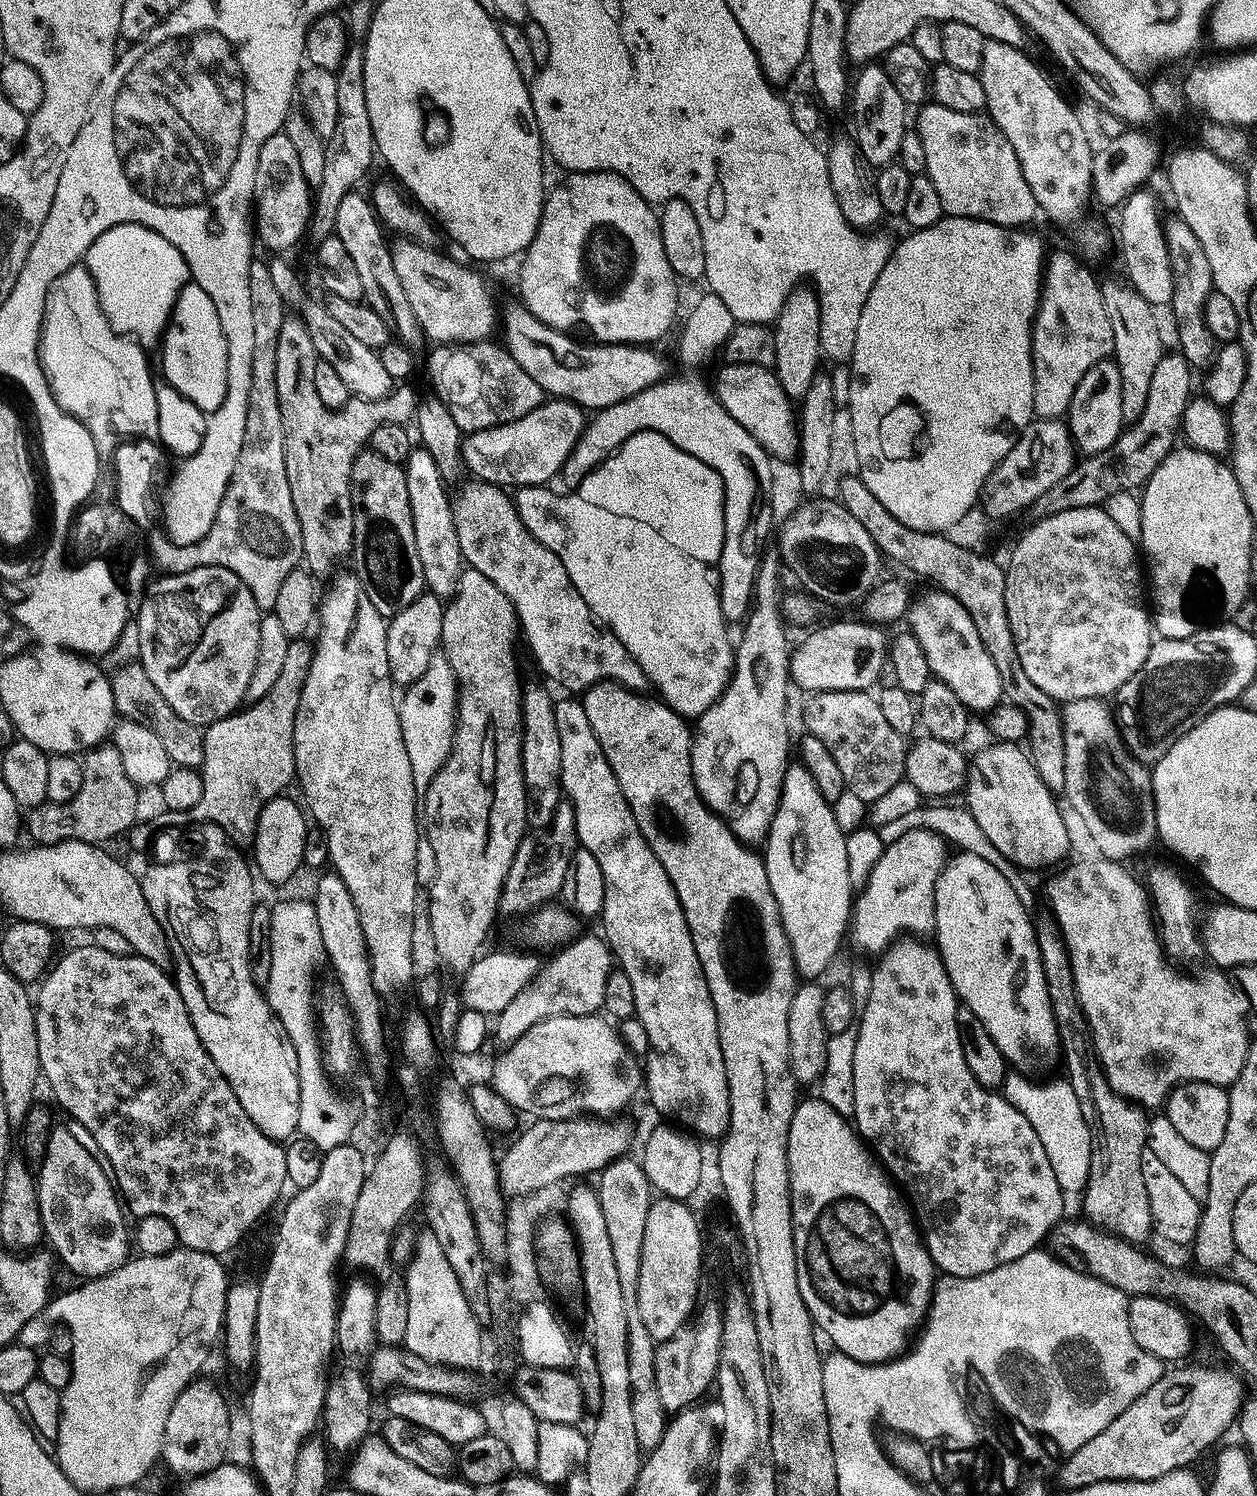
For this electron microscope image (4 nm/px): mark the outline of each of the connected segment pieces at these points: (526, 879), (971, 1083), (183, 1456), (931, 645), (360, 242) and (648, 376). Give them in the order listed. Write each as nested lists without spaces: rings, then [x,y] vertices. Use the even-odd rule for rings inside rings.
[[[561,805],[553,817],[549,831],[551,831],[549,835],[527,835],[520,843],[514,866],[511,867],[507,882],[504,884],[503,898],[500,899],[499,911],[503,915],[504,913],[508,916],[533,913],[563,893],[570,862],[576,849],[579,848],[576,811],[571,805]],[[542,851],[544,852],[541,854]],[[540,854],[541,860],[535,860]]]
[[[901,938],[901,939],[899,939],[899,940],[897,940],[897,941],[896,941],[896,943],[895,943],[895,944],[893,944],[893,945],[892,945],[892,947],[891,947],[891,948],[889,948],[889,949],[888,949],[888,951],[887,951],[887,952],[885,952],[885,953],[883,953],[883,955],[881,955],[881,956],[880,956],[880,957],[879,957],[879,960],[878,960],[878,963],[880,963],[880,965],[878,965],[878,966],[877,966],[877,968],[874,968],[874,971],[873,971],[873,972],[872,972],[872,989],[871,989],[871,990],[870,990],[870,998],[869,998],[869,999],[868,999],[868,1001],[867,1001],[867,1002],[866,1002],[866,1006],[865,1006],[865,1007],[864,1007],[864,1009],[862,1009],[862,1015],[861,1015],[861,1016],[860,1016],[860,1017],[859,1017],[859,1020],[858,1020],[858,1050],[854,1050],[854,1110],[855,1110],[855,1111],[856,1111],[856,1114],[855,1114],[855,1117],[854,1117],[854,1127],[855,1127],[855,1129],[856,1129],[856,1131],[857,1131],[857,1133],[859,1133],[859,1135],[860,1135],[860,1136],[861,1136],[861,1137],[863,1137],[863,1139],[864,1139],[864,1140],[865,1140],[865,1141],[867,1141],[867,1143],[868,1143],[868,1144],[869,1144],[869,1145],[870,1145],[870,1148],[871,1148],[871,1151],[872,1151],[872,1152],[873,1152],[873,1153],[875,1153],[875,1155],[876,1155],[876,1156],[877,1156],[877,1157],[878,1157],[878,1160],[879,1160],[879,1163],[880,1163],[880,1164],[881,1164],[881,1165],[883,1165],[883,1167],[884,1167],[884,1168],[885,1168],[885,1169],[887,1169],[887,1171],[888,1171],[888,1172],[889,1172],[889,1173],[890,1173],[890,1176],[891,1176],[891,1179],[892,1179],[892,1180],[893,1180],[893,1181],[895,1181],[895,1183],[896,1183],[896,1184],[897,1184],[897,1185],[899,1185],[899,1187],[900,1187],[900,1188],[901,1188],[901,1189],[903,1189],[903,1191],[904,1191],[904,1192],[905,1192],[905,1193],[906,1193],[906,1196],[907,1196],[907,1192],[906,1192],[906,1191],[908,1191],[908,1196],[909,1196],[909,1197],[908,1197],[908,1196],[907,1196],[907,1199],[908,1199],[908,1200],[909,1200],[909,1201],[911,1201],[911,1200],[910,1200],[910,1199],[912,1199],[912,1200],[913,1200],[913,1202],[914,1202],[914,1203],[916,1203],[916,1208],[915,1208],[915,1207],[914,1207],[914,1216],[915,1216],[915,1219],[916,1219],[916,1220],[917,1220],[917,1221],[918,1221],[918,1228],[919,1228],[919,1231],[920,1231],[920,1232],[921,1232],[921,1233],[922,1233],[922,1239],[923,1239],[923,1241],[924,1241],[924,1243],[925,1243],[925,1245],[926,1245],[926,1247],[927,1247],[927,1250],[928,1250],[928,1253],[930,1253],[930,1254],[931,1254],[931,1256],[932,1256],[932,1263],[933,1263],[933,1264],[935,1264],[935,1265],[936,1265],[936,1267],[937,1267],[937,1269],[939,1269],[939,1271],[940,1271],[940,1272],[941,1272],[941,1273],[943,1273],[943,1275],[944,1275],[944,1276],[953,1276],[953,1277],[954,1277],[954,1278],[978,1278],[978,1277],[979,1277],[979,1276],[981,1276],[981,1275],[982,1275],[982,1274],[990,1274],[990,1273],[991,1273],[991,1272],[993,1272],[993,1271],[994,1271],[994,1270],[998,1270],[998,1269],[999,1269],[999,1268],[1001,1268],[1001,1267],[1002,1267],[1002,1266],[1006,1266],[1006,1265],[1007,1265],[1007,1264],[1009,1264],[1009,1263],[1010,1263],[1010,1262],[1018,1262],[1018,1258],[1026,1258],[1026,1257],[1027,1257],[1027,1256],[1028,1256],[1028,1255],[1030,1255],[1030,1254],[1031,1254],[1031,1252],[1035,1252],[1035,1251],[1037,1251],[1037,1249],[1039,1249],[1039,1248],[1040,1248],[1040,1247],[1041,1247],[1041,1245],[1043,1245],[1043,1244],[1040,1244],[1040,1243],[1042,1243],[1042,1242],[1043,1242],[1043,1240],[1044,1240],[1044,1243],[1045,1243],[1045,1241],[1047,1241],[1047,1240],[1048,1240],[1048,1239],[1049,1239],[1049,1236],[1050,1236],[1050,1235],[1051,1235],[1051,1233],[1052,1233],[1052,1231],[1053,1231],[1053,1229],[1055,1229],[1055,1228],[1056,1228],[1056,1225],[1057,1225],[1057,1224],[1059,1224],[1059,1223],[1061,1223],[1061,1221],[1063,1221],[1063,1220],[1064,1220],[1064,1219],[1065,1219],[1065,1216],[1064,1216],[1064,1200],[1066,1200],[1066,1193],[1065,1193],[1065,1192],[1064,1192],[1064,1191],[1063,1191],[1063,1189],[1061,1189],[1061,1188],[1060,1188],[1060,1186],[1059,1186],[1059,1184],[1058,1184],[1058,1179],[1056,1179],[1056,1178],[1055,1178],[1055,1176],[1054,1176],[1054,1169],[1053,1169],[1053,1167],[1052,1167],[1052,1166],[1050,1166],[1050,1159],[1049,1159],[1049,1158],[1047,1158],[1047,1156],[1046,1156],[1046,1147],[1044,1147],[1044,1145],[1043,1145],[1043,1144],[1042,1144],[1042,1141],[1041,1141],[1041,1139],[1040,1139],[1040,1137],[1039,1137],[1039,1134],[1038,1134],[1038,1132],[1037,1132],[1037,1131],[1036,1131],[1036,1129],[1034,1129],[1034,1127],[1032,1127],[1032,1126],[1031,1126],[1031,1124],[1030,1124],[1030,1122],[1028,1122],[1028,1121],[1027,1121],[1027,1120],[1026,1120],[1026,1118],[1025,1118],[1025,1117],[1024,1117],[1024,1116],[1023,1116],[1023,1115],[1022,1115],[1022,1114],[1021,1114],[1021,1113],[1020,1113],[1020,1111],[1018,1111],[1018,1110],[1017,1110],[1017,1109],[1016,1109],[1016,1107],[1015,1107],[1015,1106],[1014,1106],[1014,1105],[1012,1105],[1012,1104],[1011,1104],[1011,1103],[1010,1103],[1010,1101],[1009,1101],[1009,1100],[1006,1100],[1006,1099],[1004,1099],[1004,1097],[1003,1097],[1003,1095],[1001,1095],[1001,1093],[1000,1093],[1000,1092],[999,1092],[999,1091],[988,1091],[988,1090],[987,1090],[987,1089],[985,1089],[985,1088],[983,1088],[983,1086],[981,1086],[981,1085],[980,1085],[980,1084],[979,1084],[979,1082],[978,1082],[978,1079],[977,1079],[977,1078],[974,1078],[974,1074],[972,1074],[972,1073],[971,1073],[971,1072],[970,1072],[970,1068],[969,1068],[969,1067],[968,1067],[968,1066],[967,1066],[967,1064],[966,1064],[966,1058],[965,1058],[965,1057],[964,1057],[964,1056],[963,1056],[963,1054],[962,1054],[962,1038],[961,1038],[961,1037],[960,1037],[960,1023],[959,1023],[959,1022],[958,1022],[958,1014],[959,1014],[959,1013],[960,1013],[960,1009],[961,1009],[961,1007],[962,1007],[962,1005],[961,1005],[961,1003],[960,1003],[960,997],[959,997],[959,996],[957,996],[957,994],[956,994],[956,991],[955,991],[955,990],[954,990],[954,986],[953,986],[953,985],[952,985],[952,983],[951,983],[951,982],[950,982],[950,974],[949,974],[949,973],[948,973],[948,971],[947,971],[947,970],[946,970],[946,966],[945,966],[945,965],[944,965],[944,960],[943,960],[943,958],[942,958],[942,957],[940,957],[940,954],[939,954],[939,951],[937,951],[937,949],[936,949],[936,948],[935,948],[935,947],[933,947],[933,945],[932,945],[932,944],[931,944],[931,943],[929,943],[929,944],[930,944],[930,945],[928,945],[928,944],[924,944],[924,943],[928,943],[928,942],[923,942],[923,941],[922,941],[922,940],[921,940],[921,939],[918,939],[918,938]]]
[[[205,1378],[197,1379],[174,1402],[170,1422],[166,1422],[163,1463],[185,1478],[206,1476],[229,1459],[228,1443],[232,1440],[232,1412],[224,1396]]]
[[[931,591],[911,605],[906,624],[918,642],[922,642],[922,650],[926,650],[933,677],[948,686],[965,704],[969,713],[995,713],[1005,699],[1002,674],[998,674],[998,666],[994,666],[990,650],[982,646],[974,618],[966,614],[966,606],[962,606],[962,602],[958,602],[950,593]]]
[[[351,194],[342,202],[338,211],[335,235],[342,242],[342,246],[346,246],[358,275],[362,277],[366,304],[389,325],[399,343],[407,345],[412,350],[418,349],[420,343],[425,343],[426,337],[418,318],[414,315],[414,309],[410,306],[410,298],[406,298],[406,290],[402,290],[402,282],[394,270],[394,258],[389,241],[384,241],[385,229],[367,195]]]
[[[523,306],[510,309],[505,316],[503,313],[502,336],[503,332],[514,362],[542,386],[545,397],[571,400],[592,414],[633,400],[638,394],[659,386],[669,375],[667,362],[651,347],[595,342],[575,344],[569,333],[546,327]]]

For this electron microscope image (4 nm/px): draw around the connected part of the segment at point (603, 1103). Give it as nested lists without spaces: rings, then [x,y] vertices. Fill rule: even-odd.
[[[599,1015],[559,1016],[532,1027],[497,1062],[490,1079],[491,1086],[517,1113],[540,1112],[536,1114],[542,1114],[545,1120],[570,1120],[581,1111],[579,1108],[589,1108],[589,1113],[608,1118],[612,1116],[611,1112],[630,1107],[636,1095],[645,1091],[646,1076],[641,1061],[625,1046],[619,1031],[607,1019],[604,1021],[601,1018]],[[555,1092],[564,1099],[564,1104],[556,1104],[552,1097]]]

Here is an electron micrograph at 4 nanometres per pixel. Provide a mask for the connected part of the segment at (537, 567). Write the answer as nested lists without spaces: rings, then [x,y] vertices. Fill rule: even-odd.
[[[472,482],[469,488],[461,487],[459,489],[460,497],[455,497],[452,505],[452,513],[454,514],[454,526],[458,530],[458,542],[462,546],[462,554],[464,555],[464,563],[471,571],[475,572],[477,577],[484,576],[489,585],[498,590],[502,590],[502,594],[506,594],[506,598],[510,598],[510,602],[518,610],[518,619],[522,629],[522,636],[528,639],[528,648],[532,651],[532,656],[536,659],[536,664],[553,680],[556,684],[561,684],[568,694],[583,694],[588,692],[594,686],[605,682],[615,682],[628,688],[632,692],[641,694],[649,691],[648,676],[642,670],[642,666],[638,666],[636,659],[630,654],[630,650],[626,650],[626,646],[622,646],[620,639],[612,632],[605,631],[603,627],[594,619],[590,606],[586,606],[586,598],[582,598],[582,594],[578,594],[578,590],[574,586],[574,582],[570,582],[570,574],[566,574],[566,566],[562,566],[562,562],[550,550],[546,550],[546,546],[542,546],[542,542],[538,542],[530,534],[530,530],[526,530],[526,526],[522,522],[522,518],[518,514],[513,497],[509,495],[505,489],[497,488],[494,484],[485,484],[483,482]]]

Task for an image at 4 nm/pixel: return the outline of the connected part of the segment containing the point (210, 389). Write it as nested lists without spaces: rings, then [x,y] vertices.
[[[191,282],[179,294],[162,341],[163,379],[208,416],[221,408],[229,389],[229,355],[218,310],[206,290]]]

